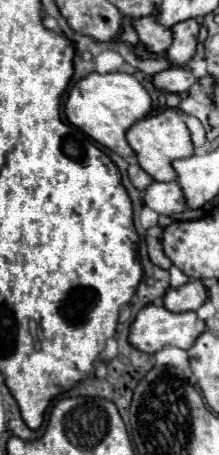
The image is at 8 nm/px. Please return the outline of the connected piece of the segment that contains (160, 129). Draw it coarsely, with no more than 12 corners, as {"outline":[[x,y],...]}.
{"outline":[[182,113],[158,115],[126,133],[154,181],[176,181],[172,161],[194,155]]}

